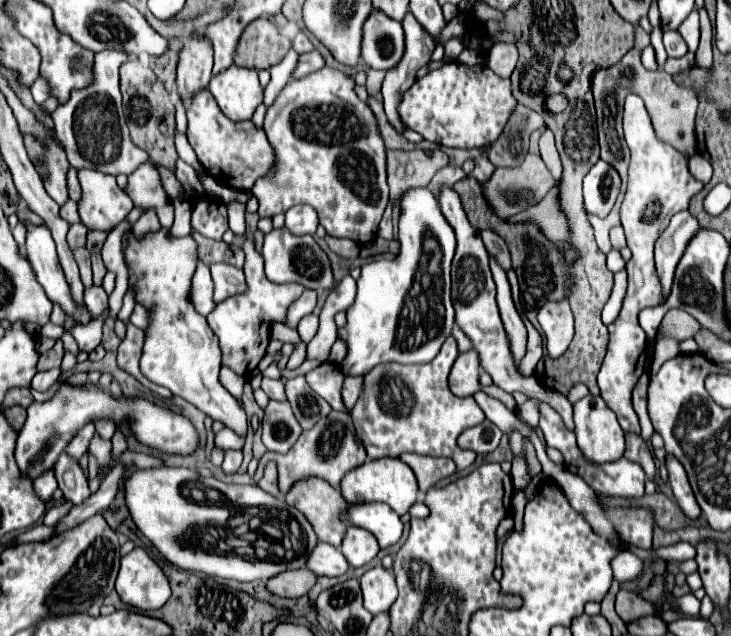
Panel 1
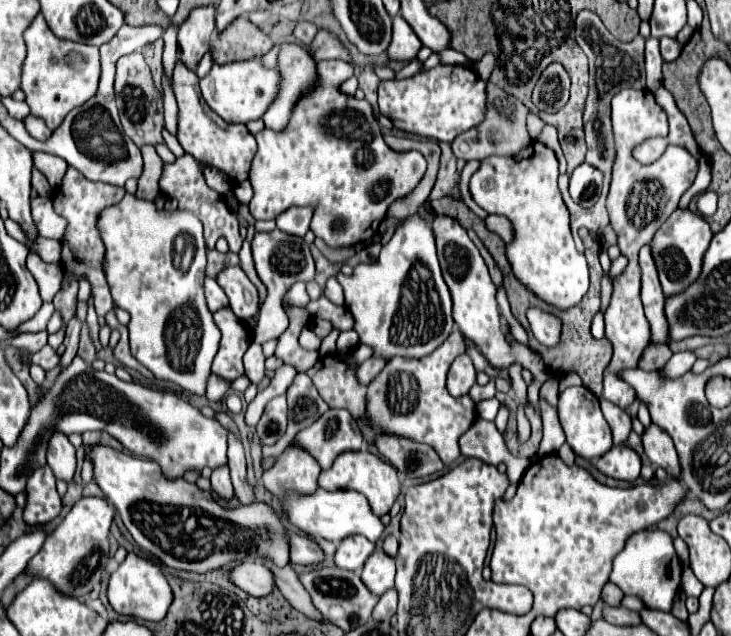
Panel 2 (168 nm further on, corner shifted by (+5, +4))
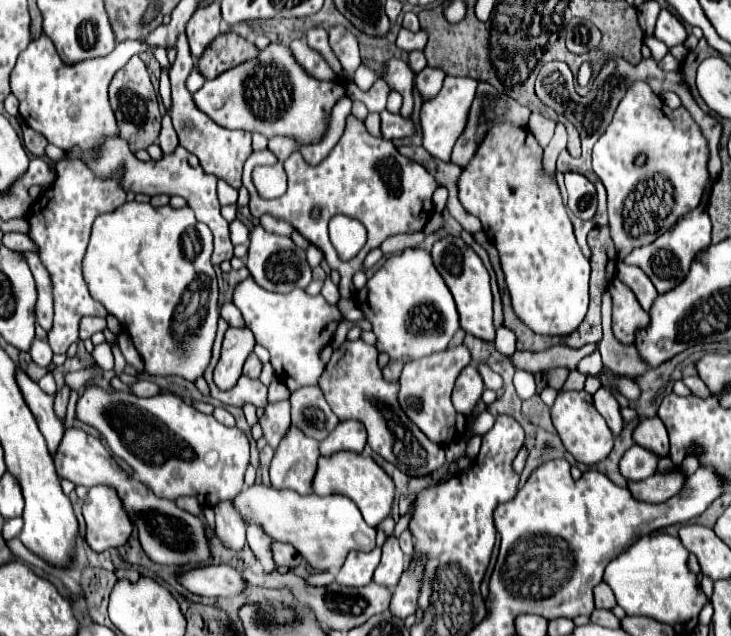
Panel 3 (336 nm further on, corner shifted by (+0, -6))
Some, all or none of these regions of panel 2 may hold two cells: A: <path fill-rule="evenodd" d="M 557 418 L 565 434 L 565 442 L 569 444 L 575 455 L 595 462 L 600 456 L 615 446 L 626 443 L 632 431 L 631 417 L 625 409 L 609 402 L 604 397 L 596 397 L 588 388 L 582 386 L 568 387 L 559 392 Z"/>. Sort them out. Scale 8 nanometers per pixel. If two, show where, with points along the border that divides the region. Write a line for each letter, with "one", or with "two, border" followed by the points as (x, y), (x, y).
A: two, border (599, 397), (600, 410), (610, 429), (613, 444)

